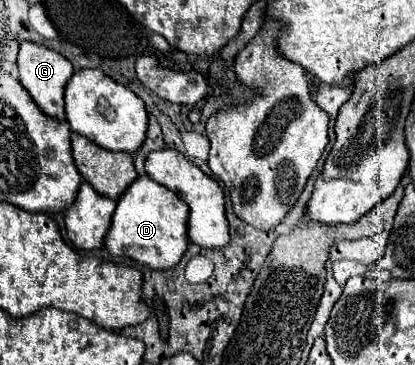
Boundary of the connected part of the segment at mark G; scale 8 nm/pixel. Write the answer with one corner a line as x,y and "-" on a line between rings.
23,42
17,64
19,64
19,82
31,94
31,98
41,108
41,112
55,120
67,120
67,116
63,112
63,88
67,86
67,80
71,80
69,76
75,74
71,62
55,50
49,50
45,46
39,46
33,42

